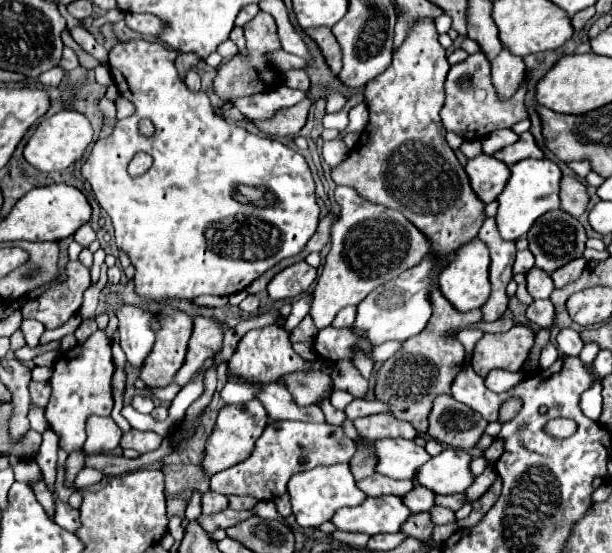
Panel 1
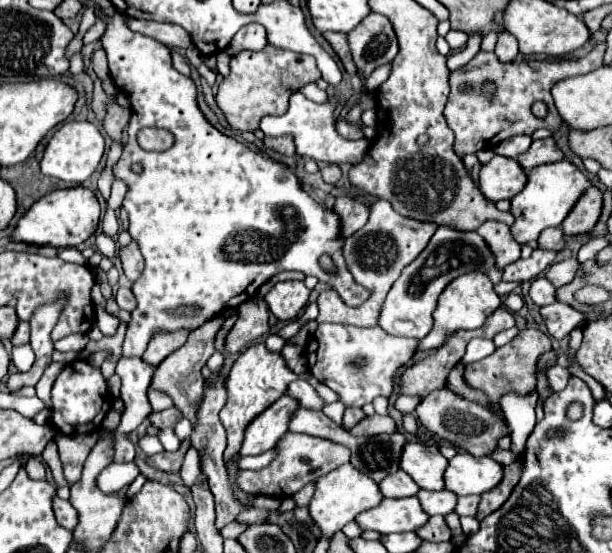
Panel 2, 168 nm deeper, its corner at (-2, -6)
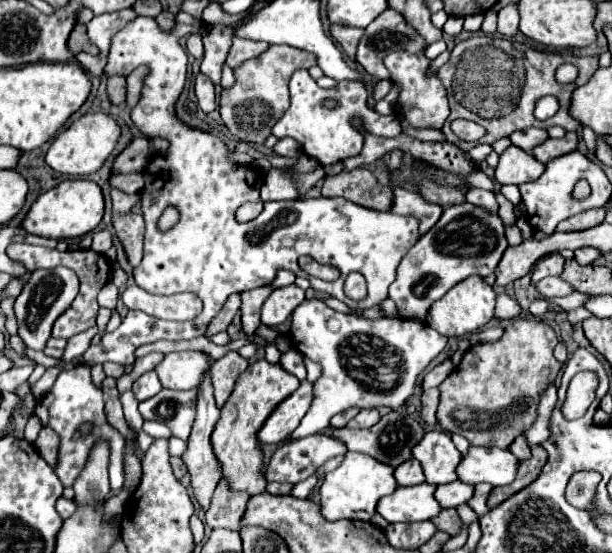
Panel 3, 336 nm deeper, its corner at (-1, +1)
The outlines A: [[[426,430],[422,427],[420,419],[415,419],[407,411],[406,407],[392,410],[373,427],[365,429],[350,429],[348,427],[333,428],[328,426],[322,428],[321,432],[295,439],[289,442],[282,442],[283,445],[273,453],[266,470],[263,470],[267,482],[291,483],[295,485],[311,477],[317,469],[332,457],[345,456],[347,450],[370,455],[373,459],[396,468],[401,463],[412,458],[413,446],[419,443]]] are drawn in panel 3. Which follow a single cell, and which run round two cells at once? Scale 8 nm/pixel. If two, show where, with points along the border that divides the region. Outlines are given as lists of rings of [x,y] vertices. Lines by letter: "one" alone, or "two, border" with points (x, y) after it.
A: two, border (319, 432), (337, 438), (348, 449)

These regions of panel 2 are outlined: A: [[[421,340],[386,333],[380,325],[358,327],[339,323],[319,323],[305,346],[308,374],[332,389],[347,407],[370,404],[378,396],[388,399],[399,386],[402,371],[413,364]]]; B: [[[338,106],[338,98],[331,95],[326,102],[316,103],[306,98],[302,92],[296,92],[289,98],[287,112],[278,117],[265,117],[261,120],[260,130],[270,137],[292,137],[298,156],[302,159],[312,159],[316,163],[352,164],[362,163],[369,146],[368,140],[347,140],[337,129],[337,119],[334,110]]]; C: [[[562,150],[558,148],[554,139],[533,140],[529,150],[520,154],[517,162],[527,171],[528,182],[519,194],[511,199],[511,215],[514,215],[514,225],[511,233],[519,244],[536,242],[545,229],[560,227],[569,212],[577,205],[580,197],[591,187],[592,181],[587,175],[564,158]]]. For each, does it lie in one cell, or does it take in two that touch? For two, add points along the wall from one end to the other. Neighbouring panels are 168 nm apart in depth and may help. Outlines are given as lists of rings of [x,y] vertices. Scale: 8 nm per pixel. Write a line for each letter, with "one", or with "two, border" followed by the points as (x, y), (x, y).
A: one
B: one
C: two, border (564, 159), (542, 163), (527, 171)

